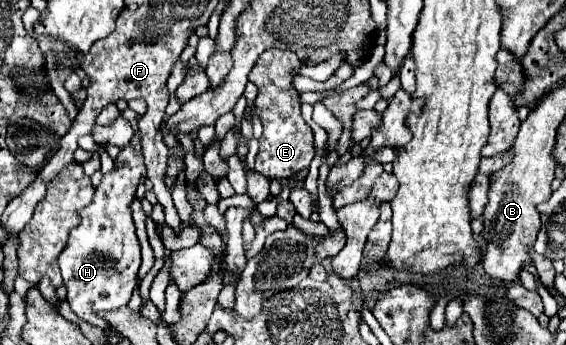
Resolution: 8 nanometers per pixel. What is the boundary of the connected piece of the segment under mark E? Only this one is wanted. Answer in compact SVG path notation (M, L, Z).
M269 49L261 53L257 65L249 73L249 81L257 85L259 95L255 99L255 113L263 123L263 137L259 139L259 153L255 159L255 171L263 177L289 179L301 169L307 169L313 161L313 131L301 117L301 97L293 87L295 71L305 63L293 53L283 49Z

